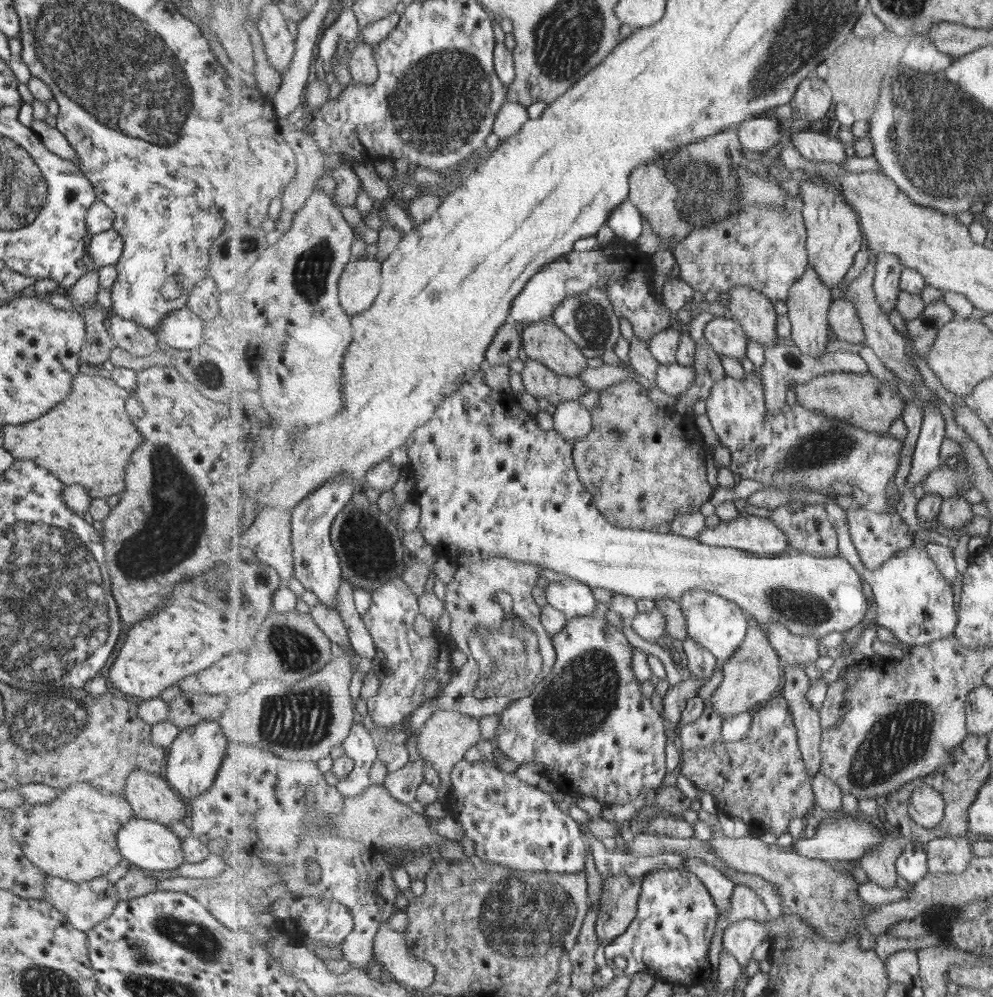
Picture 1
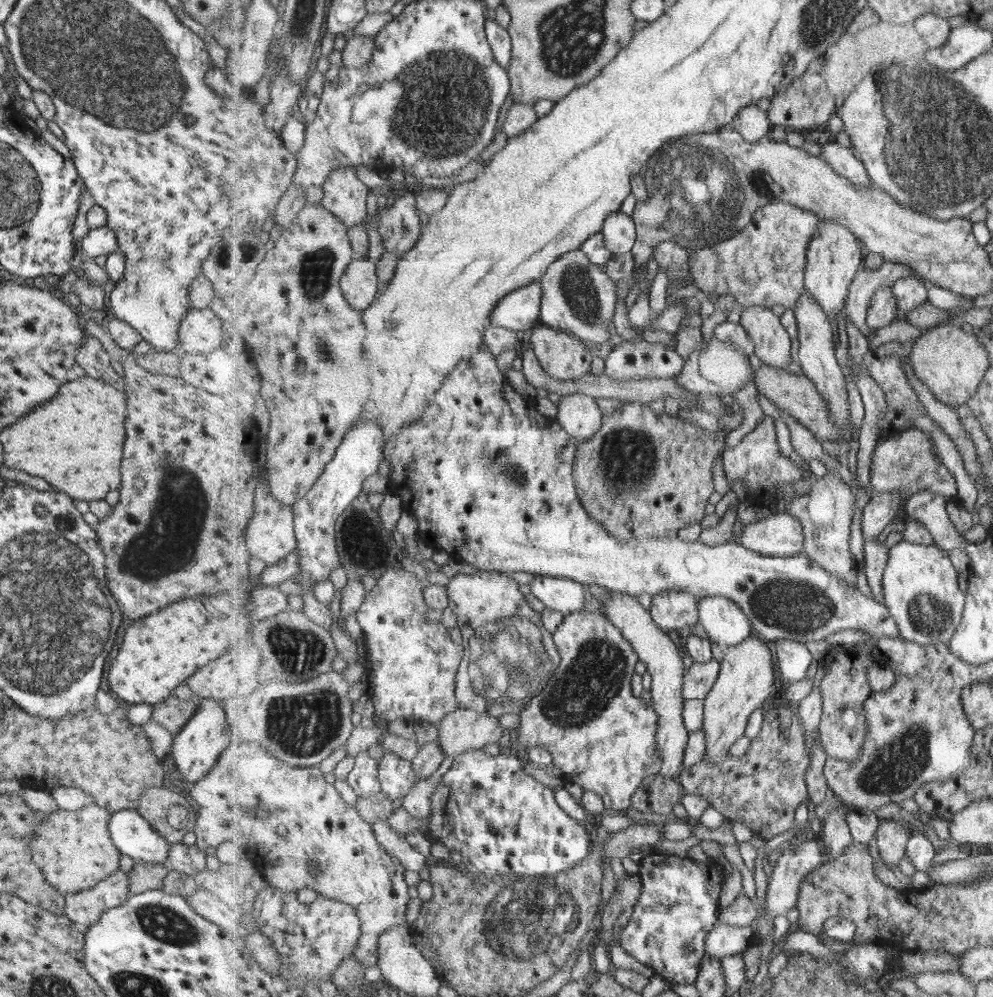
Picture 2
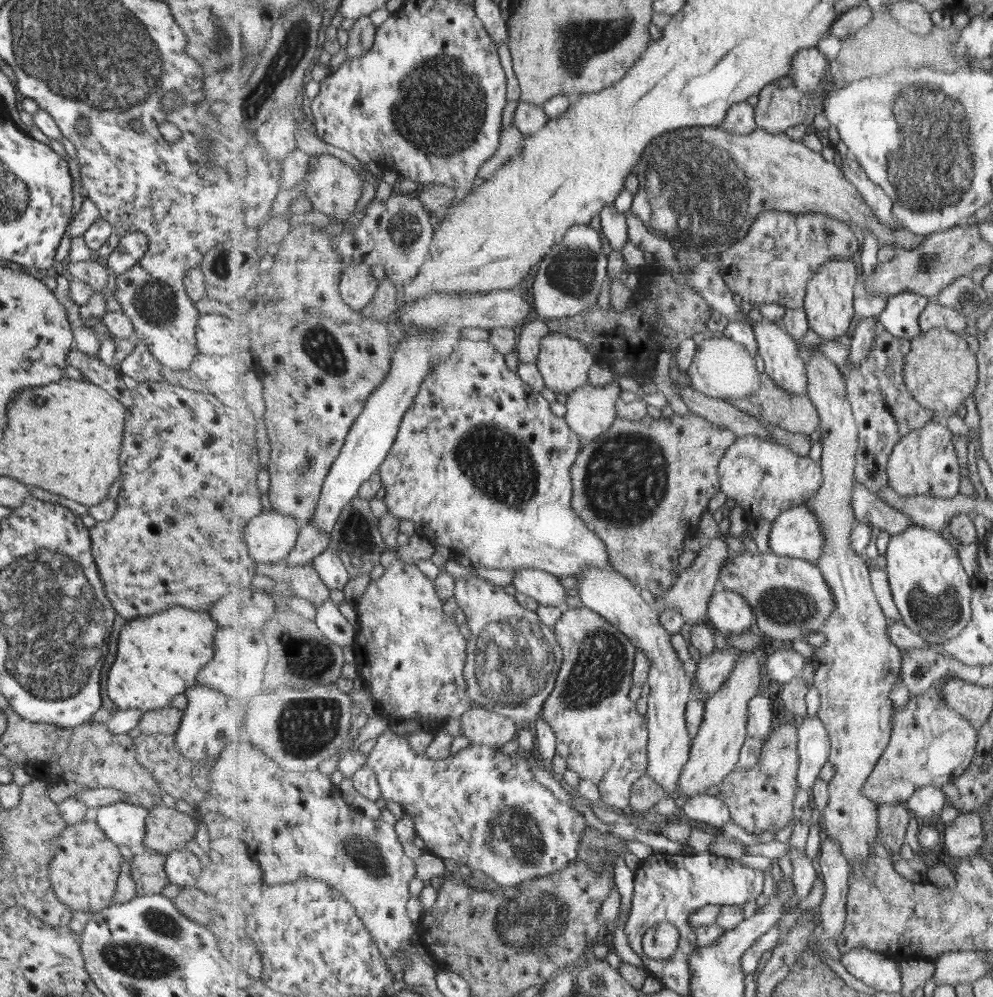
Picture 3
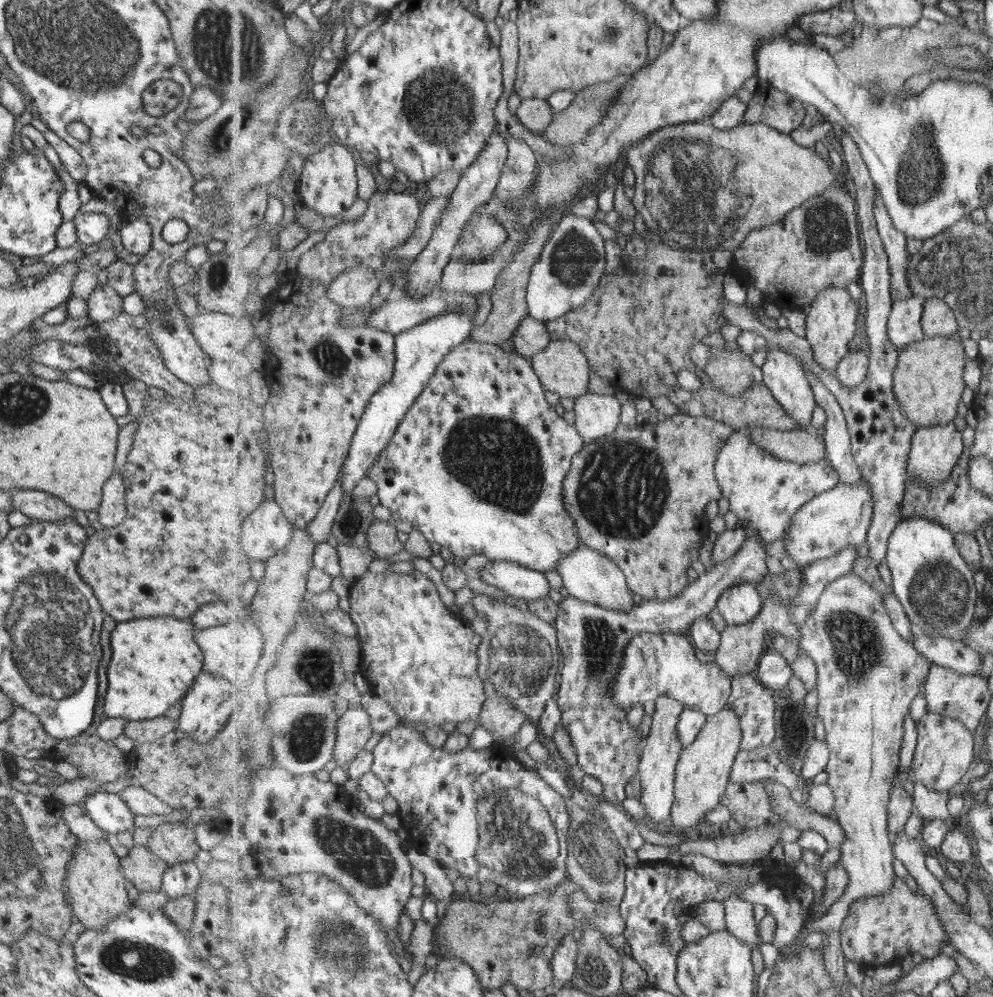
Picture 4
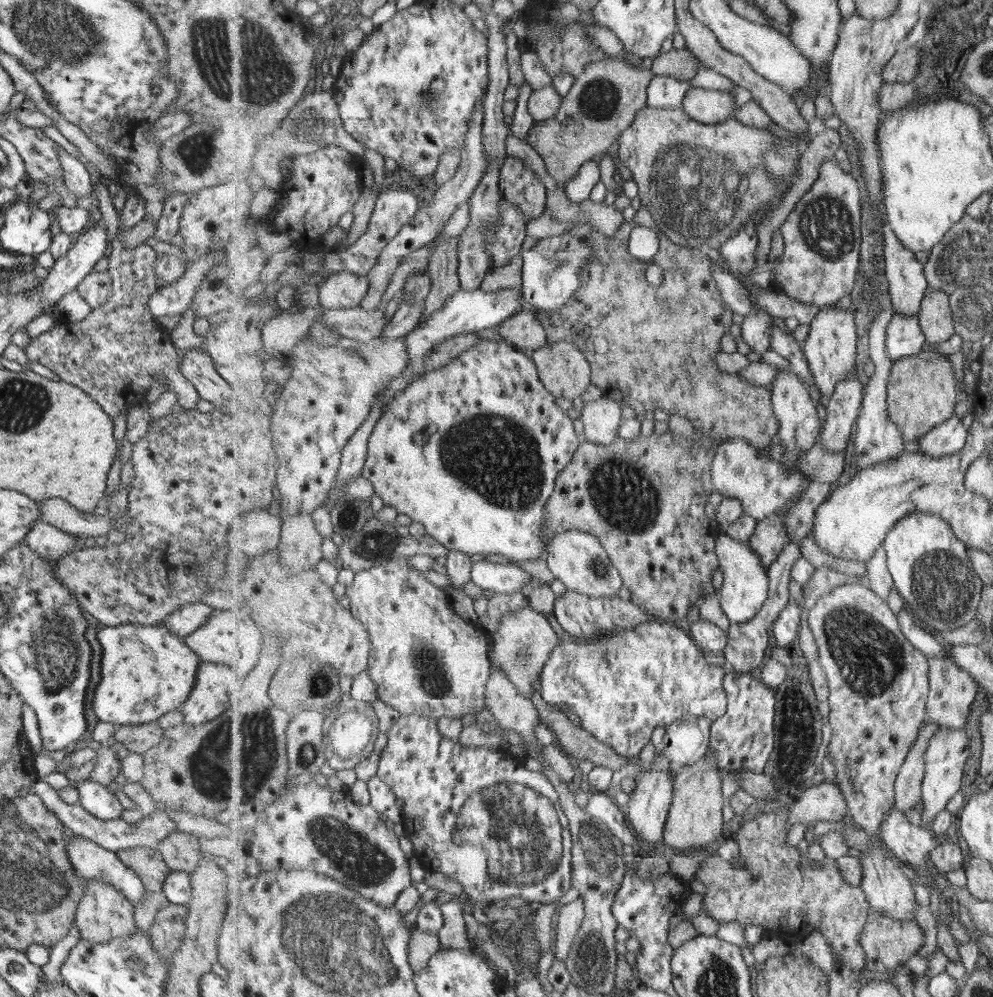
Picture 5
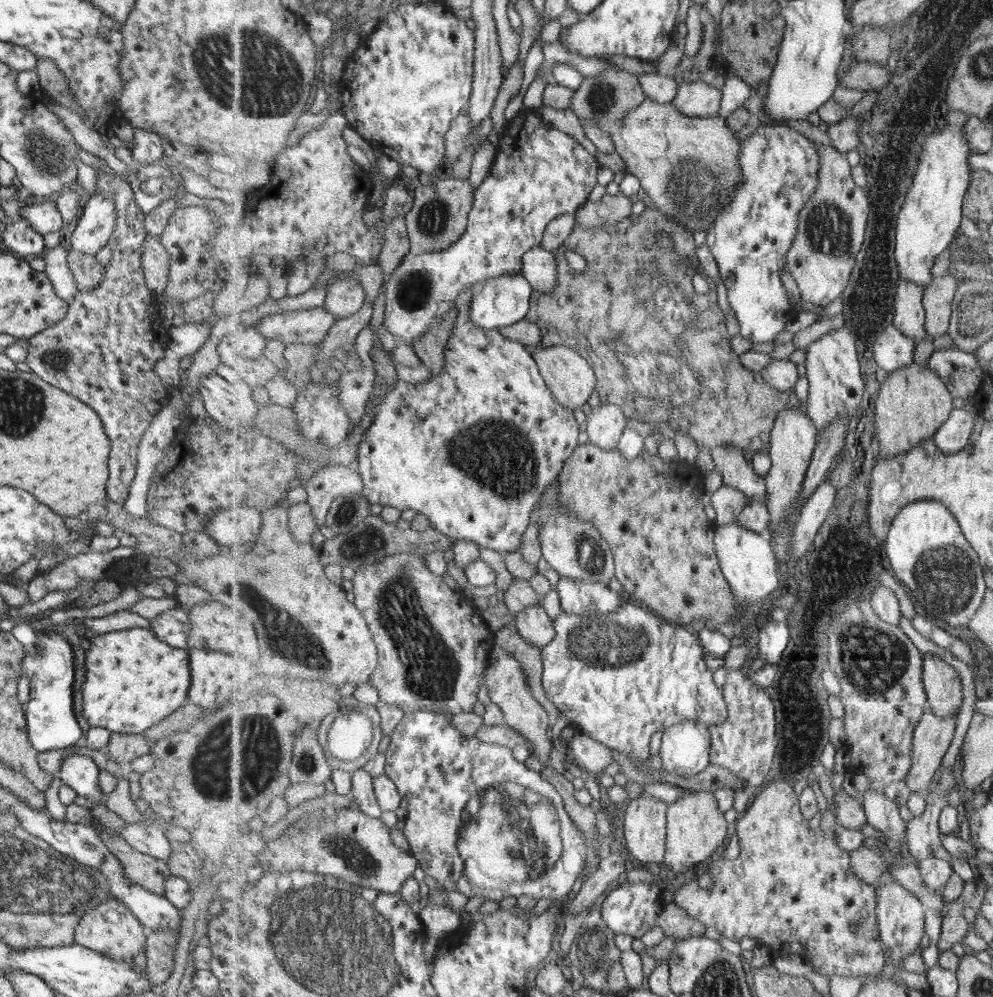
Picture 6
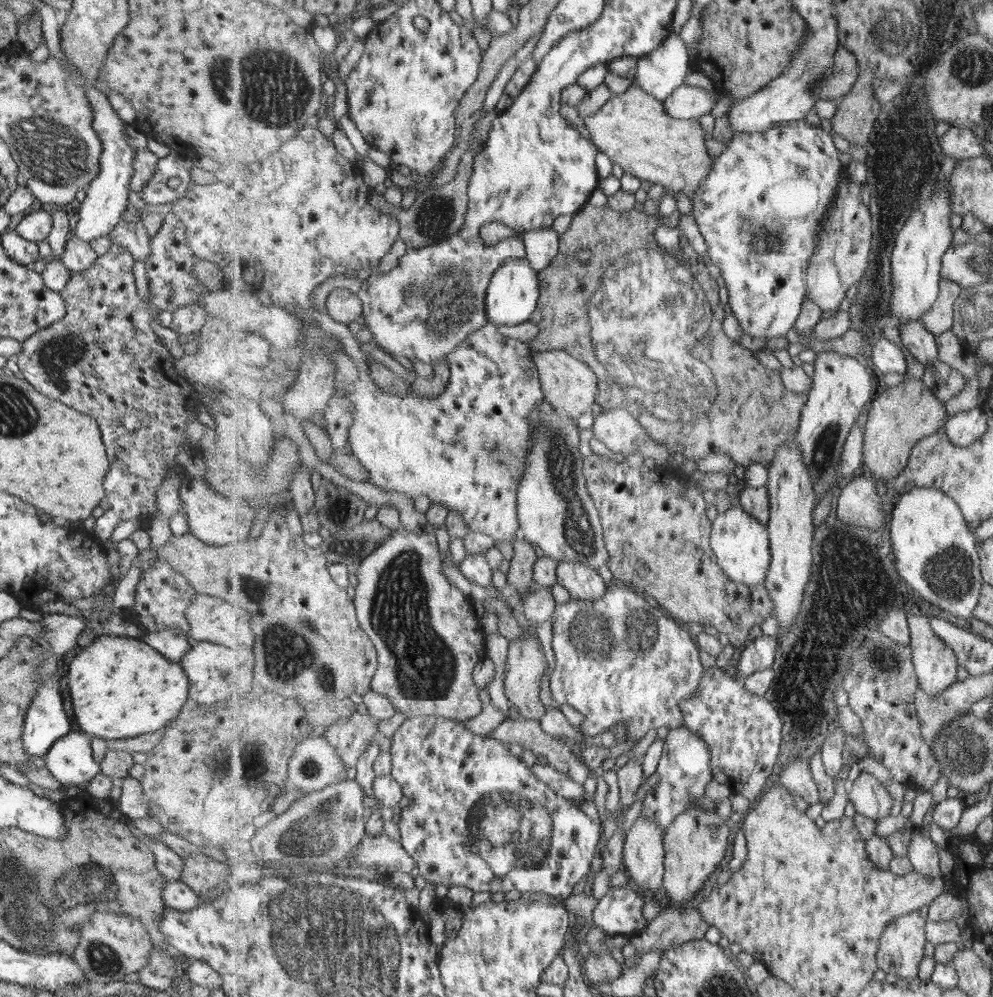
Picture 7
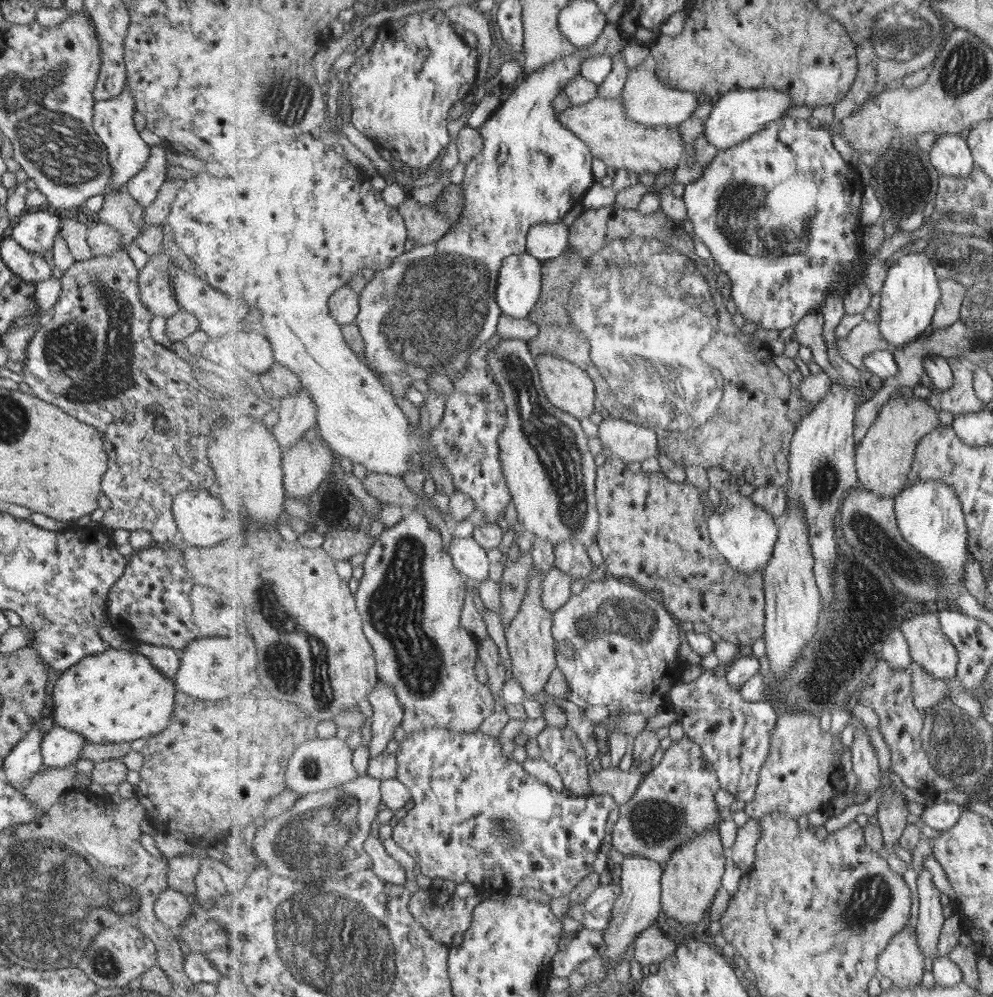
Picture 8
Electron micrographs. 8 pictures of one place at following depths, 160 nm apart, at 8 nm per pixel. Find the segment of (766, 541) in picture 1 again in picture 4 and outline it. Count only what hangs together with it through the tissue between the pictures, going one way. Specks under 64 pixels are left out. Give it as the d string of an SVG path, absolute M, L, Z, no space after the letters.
M865 476L859 484L840 482L826 493L818 494L793 517L783 540L787 556L805 569L805 564L837 556L846 548L861 548L868 540L868 533L874 522L874 508L874 494Z

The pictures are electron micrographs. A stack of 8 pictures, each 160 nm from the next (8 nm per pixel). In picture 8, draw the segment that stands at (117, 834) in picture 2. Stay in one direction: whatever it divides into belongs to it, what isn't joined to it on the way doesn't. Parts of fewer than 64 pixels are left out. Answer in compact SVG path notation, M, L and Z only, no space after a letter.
M50 723L40 740L42 764L46 767L64 767L81 758L80 748L85 744L84 738L59 725Z

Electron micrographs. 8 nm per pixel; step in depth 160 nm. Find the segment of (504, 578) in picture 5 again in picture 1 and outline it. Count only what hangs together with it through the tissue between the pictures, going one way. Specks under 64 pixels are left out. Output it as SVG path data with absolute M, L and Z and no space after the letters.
M571 578L549 583L545 588L548 604L564 612L569 619L595 614L597 600L592 587Z

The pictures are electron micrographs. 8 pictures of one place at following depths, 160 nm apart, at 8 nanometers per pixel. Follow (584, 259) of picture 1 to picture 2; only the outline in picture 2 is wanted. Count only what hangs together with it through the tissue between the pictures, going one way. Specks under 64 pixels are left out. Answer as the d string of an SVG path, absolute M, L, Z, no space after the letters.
M540 279L529 286L510 292L495 306L490 316L491 324L504 326L523 335L529 334L541 319L542 296Z

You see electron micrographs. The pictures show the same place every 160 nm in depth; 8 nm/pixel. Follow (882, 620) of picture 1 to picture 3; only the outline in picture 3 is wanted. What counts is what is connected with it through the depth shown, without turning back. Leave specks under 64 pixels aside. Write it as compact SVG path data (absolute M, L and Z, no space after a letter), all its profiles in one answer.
M921 526L891 537L885 567L903 622L919 636L941 644L958 637L970 624L974 589L959 554L939 531Z

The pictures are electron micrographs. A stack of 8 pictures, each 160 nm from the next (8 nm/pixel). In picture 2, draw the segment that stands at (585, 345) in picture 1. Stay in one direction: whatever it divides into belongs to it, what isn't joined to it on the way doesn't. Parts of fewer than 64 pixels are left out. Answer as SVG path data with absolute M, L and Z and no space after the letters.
M584 250L562 254L542 278L542 322L553 328L568 330L577 338L601 344L608 342L609 324L617 308L617 284L605 274L604 267L589 260Z

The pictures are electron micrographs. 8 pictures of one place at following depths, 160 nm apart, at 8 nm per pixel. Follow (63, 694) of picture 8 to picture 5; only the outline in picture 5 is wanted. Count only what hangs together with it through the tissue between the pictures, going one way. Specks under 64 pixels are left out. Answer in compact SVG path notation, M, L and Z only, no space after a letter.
M127 623L107 626L96 631L92 637L96 638L101 646L101 666L99 666L101 680L95 686L91 702L97 720L111 722L115 726L150 723L166 712L179 708L191 692L200 660L197 660L193 651L180 641L179 636L171 634L170 630L161 624Z

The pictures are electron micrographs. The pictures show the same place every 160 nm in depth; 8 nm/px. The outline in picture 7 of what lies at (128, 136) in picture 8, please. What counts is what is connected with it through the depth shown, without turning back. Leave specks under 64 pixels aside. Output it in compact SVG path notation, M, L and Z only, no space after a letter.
M87 85L85 89L93 118L90 121L91 128L97 133L102 144L99 164L100 171L97 176L89 182L85 198L79 205L79 218L74 228L74 236L82 241L89 242L99 236L105 236L118 223L124 209L126 208L129 192L128 184L133 176L132 162L136 150L133 149L123 137L125 134L124 122L112 110L109 102L102 95L96 93L95 88Z

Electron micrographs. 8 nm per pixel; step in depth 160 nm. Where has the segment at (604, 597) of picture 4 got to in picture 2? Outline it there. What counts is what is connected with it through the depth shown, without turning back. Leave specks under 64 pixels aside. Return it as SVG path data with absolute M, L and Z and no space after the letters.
M610 591L610 595L602 602L602 612L622 631L623 636L634 646L639 661L646 665L646 672L651 677L649 704L659 715L658 746L662 751L662 769L659 775L675 776L682 772L684 756L689 742L690 731L684 721L683 694L685 664L683 664L683 646L677 635L663 630L653 618L650 609L641 606L636 596L624 592Z

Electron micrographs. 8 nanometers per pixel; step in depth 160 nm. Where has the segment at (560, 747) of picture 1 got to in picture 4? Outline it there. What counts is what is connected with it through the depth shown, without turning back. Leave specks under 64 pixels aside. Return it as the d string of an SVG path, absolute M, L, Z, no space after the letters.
M761 535L750 536L737 554L725 560L716 562L711 570L700 575L693 581L679 596L669 600L659 598L646 599L641 604L635 605L628 611L613 610L597 606L595 603L585 602L575 597L565 597L558 604L558 615L556 616L555 627L558 630L558 641L560 642L563 654L563 668L561 670L561 683L558 708L561 710L561 726L567 734L571 735L573 744L578 752L578 764L581 765L586 774L592 775L602 783L603 795L606 800L620 804L625 800L625 786L631 776L639 772L642 760L641 738L639 728L633 728L627 722L626 710L623 710L617 702L614 702L614 680L619 677L623 670L625 650L627 645L641 632L654 633L683 633L686 628L698 620L708 616L711 610L718 608L719 599L726 590L732 586L744 582L757 582L764 580L769 572L767 568L767 550L763 546L764 538Z

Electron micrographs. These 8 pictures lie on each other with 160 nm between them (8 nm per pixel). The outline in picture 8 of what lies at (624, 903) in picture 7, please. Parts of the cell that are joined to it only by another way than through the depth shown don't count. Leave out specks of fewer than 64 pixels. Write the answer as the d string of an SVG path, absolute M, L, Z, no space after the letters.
M599 884L593 896L589 896L585 902L570 905L568 916L581 923L584 929L605 931L611 928L610 918L614 915L615 905L622 897L623 888L618 889L615 884Z

